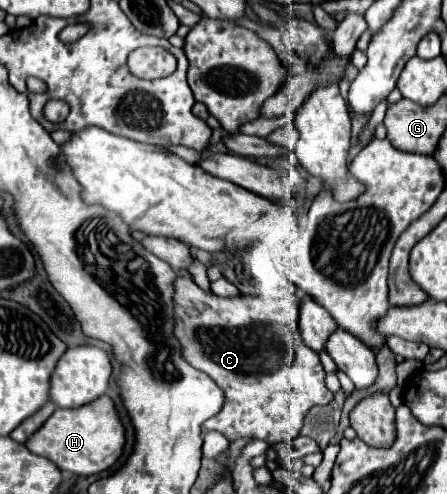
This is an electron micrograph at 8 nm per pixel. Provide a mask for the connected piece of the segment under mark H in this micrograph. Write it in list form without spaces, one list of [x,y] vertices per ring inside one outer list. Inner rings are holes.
[[[98,396],[80,408],[56,408],[56,412],[28,442],[24,442],[24,446],[42,458],[48,458],[60,470],[78,476],[92,476],[108,470],[120,458],[124,448],[124,426],[116,414],[114,402],[108,396]]]

